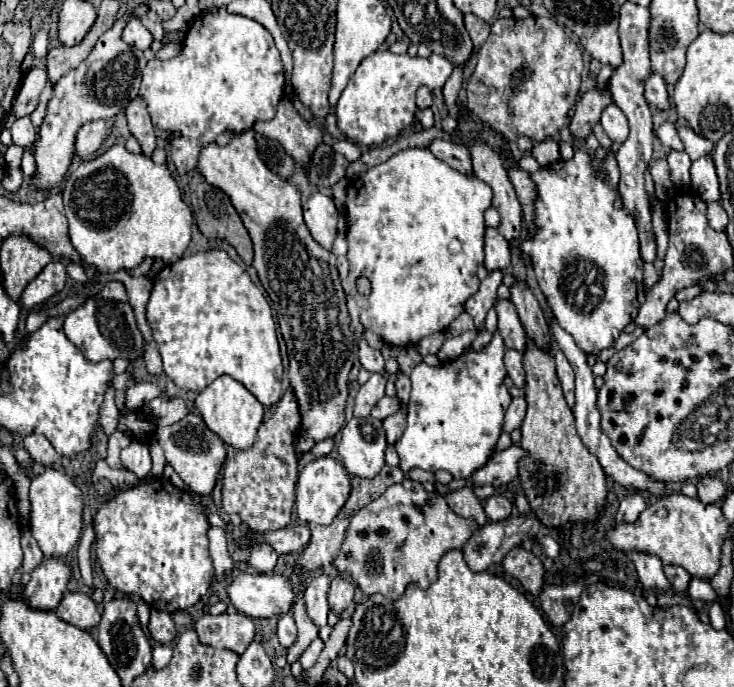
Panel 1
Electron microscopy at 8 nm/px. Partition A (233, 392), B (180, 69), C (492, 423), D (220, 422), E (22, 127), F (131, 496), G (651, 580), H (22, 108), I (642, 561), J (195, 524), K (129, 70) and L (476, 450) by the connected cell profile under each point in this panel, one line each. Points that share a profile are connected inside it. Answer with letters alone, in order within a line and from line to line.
A D
B
C L
E
F J
G I
H
K

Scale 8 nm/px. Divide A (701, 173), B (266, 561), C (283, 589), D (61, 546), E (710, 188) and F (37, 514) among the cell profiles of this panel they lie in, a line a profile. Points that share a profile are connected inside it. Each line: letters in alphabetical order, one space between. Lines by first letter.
A E
B
C
D F

